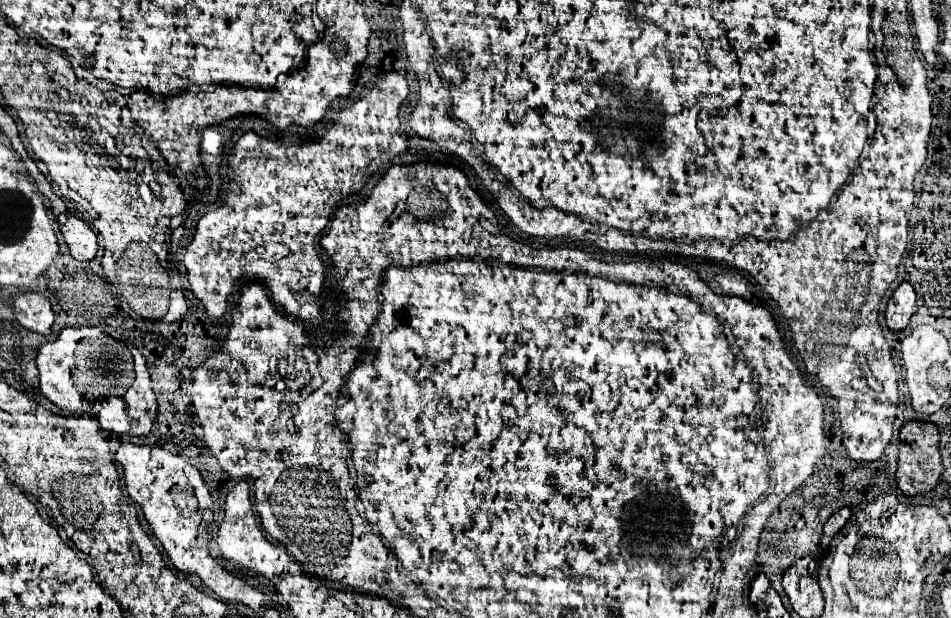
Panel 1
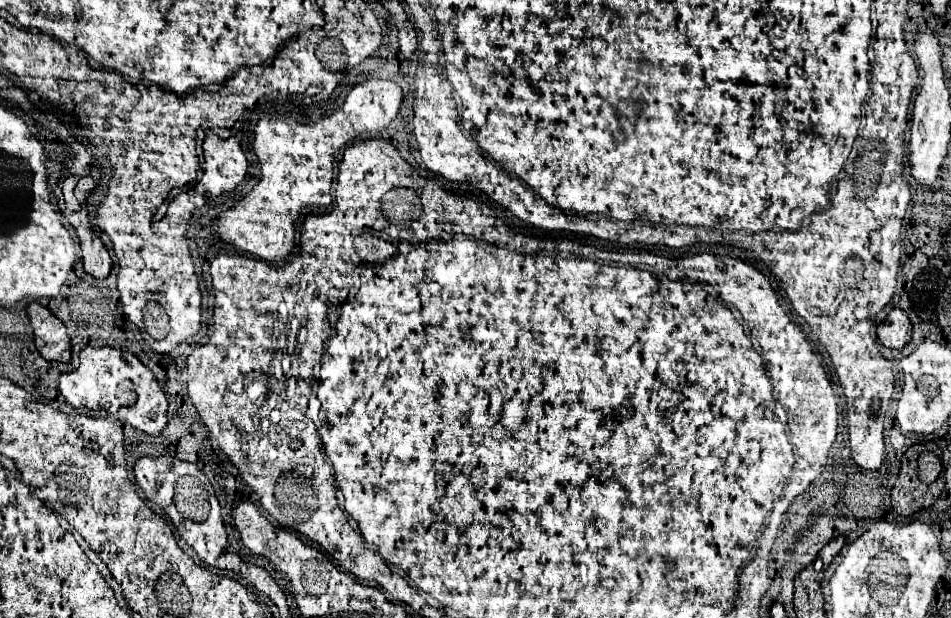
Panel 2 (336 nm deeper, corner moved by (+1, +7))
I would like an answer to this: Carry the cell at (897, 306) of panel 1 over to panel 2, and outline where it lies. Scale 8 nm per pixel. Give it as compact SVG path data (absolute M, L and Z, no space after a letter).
M892 308L888 318L878 324L878 338L886 348L902 348L912 338L912 322L902 308Z

